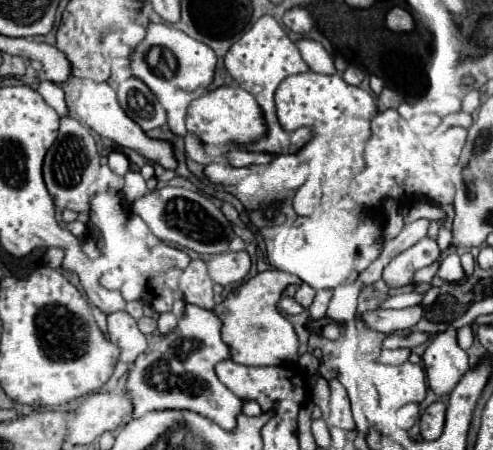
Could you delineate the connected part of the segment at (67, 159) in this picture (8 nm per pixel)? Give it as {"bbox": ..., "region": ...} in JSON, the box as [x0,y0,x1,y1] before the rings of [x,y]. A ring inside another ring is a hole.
{"bbox":[44,117,100,211],"region":[[[72,117],[60,119],[60,133],[56,143],[48,149],[44,157],[44,183],[54,199],[54,205],[58,209],[72,209],[72,211],[86,211],[90,209],[90,197],[88,197],[88,185],[96,179],[100,169],[100,155],[96,149],[96,141],[90,135],[88,127],[84,127],[80,121]]]}

